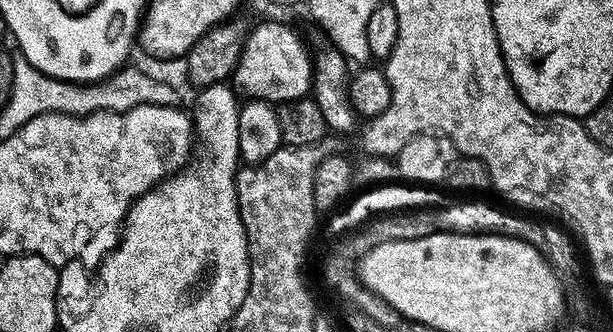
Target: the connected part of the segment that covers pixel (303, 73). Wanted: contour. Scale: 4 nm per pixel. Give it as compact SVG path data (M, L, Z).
M260 23L249 30L230 83L248 101L264 100L271 105L295 103L311 92L312 61L310 47L308 51L294 28L284 23Z

